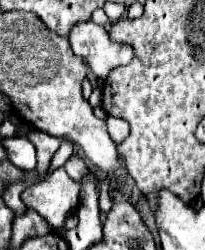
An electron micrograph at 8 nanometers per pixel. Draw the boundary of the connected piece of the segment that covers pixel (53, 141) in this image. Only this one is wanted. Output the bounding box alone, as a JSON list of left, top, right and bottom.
[31,132,61,176]

